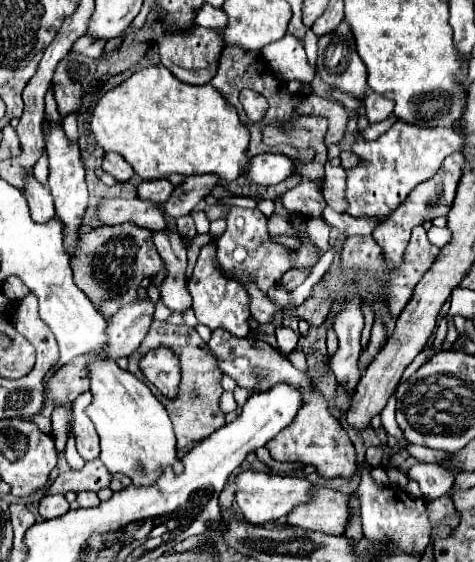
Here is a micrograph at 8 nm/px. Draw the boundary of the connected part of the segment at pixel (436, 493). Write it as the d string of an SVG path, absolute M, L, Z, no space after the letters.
M416 462L410 472L410 478L414 478L420 484L420 490L426 500L436 500L440 496L446 496L454 484L456 474L446 470L440 464L426 464L426 462Z

